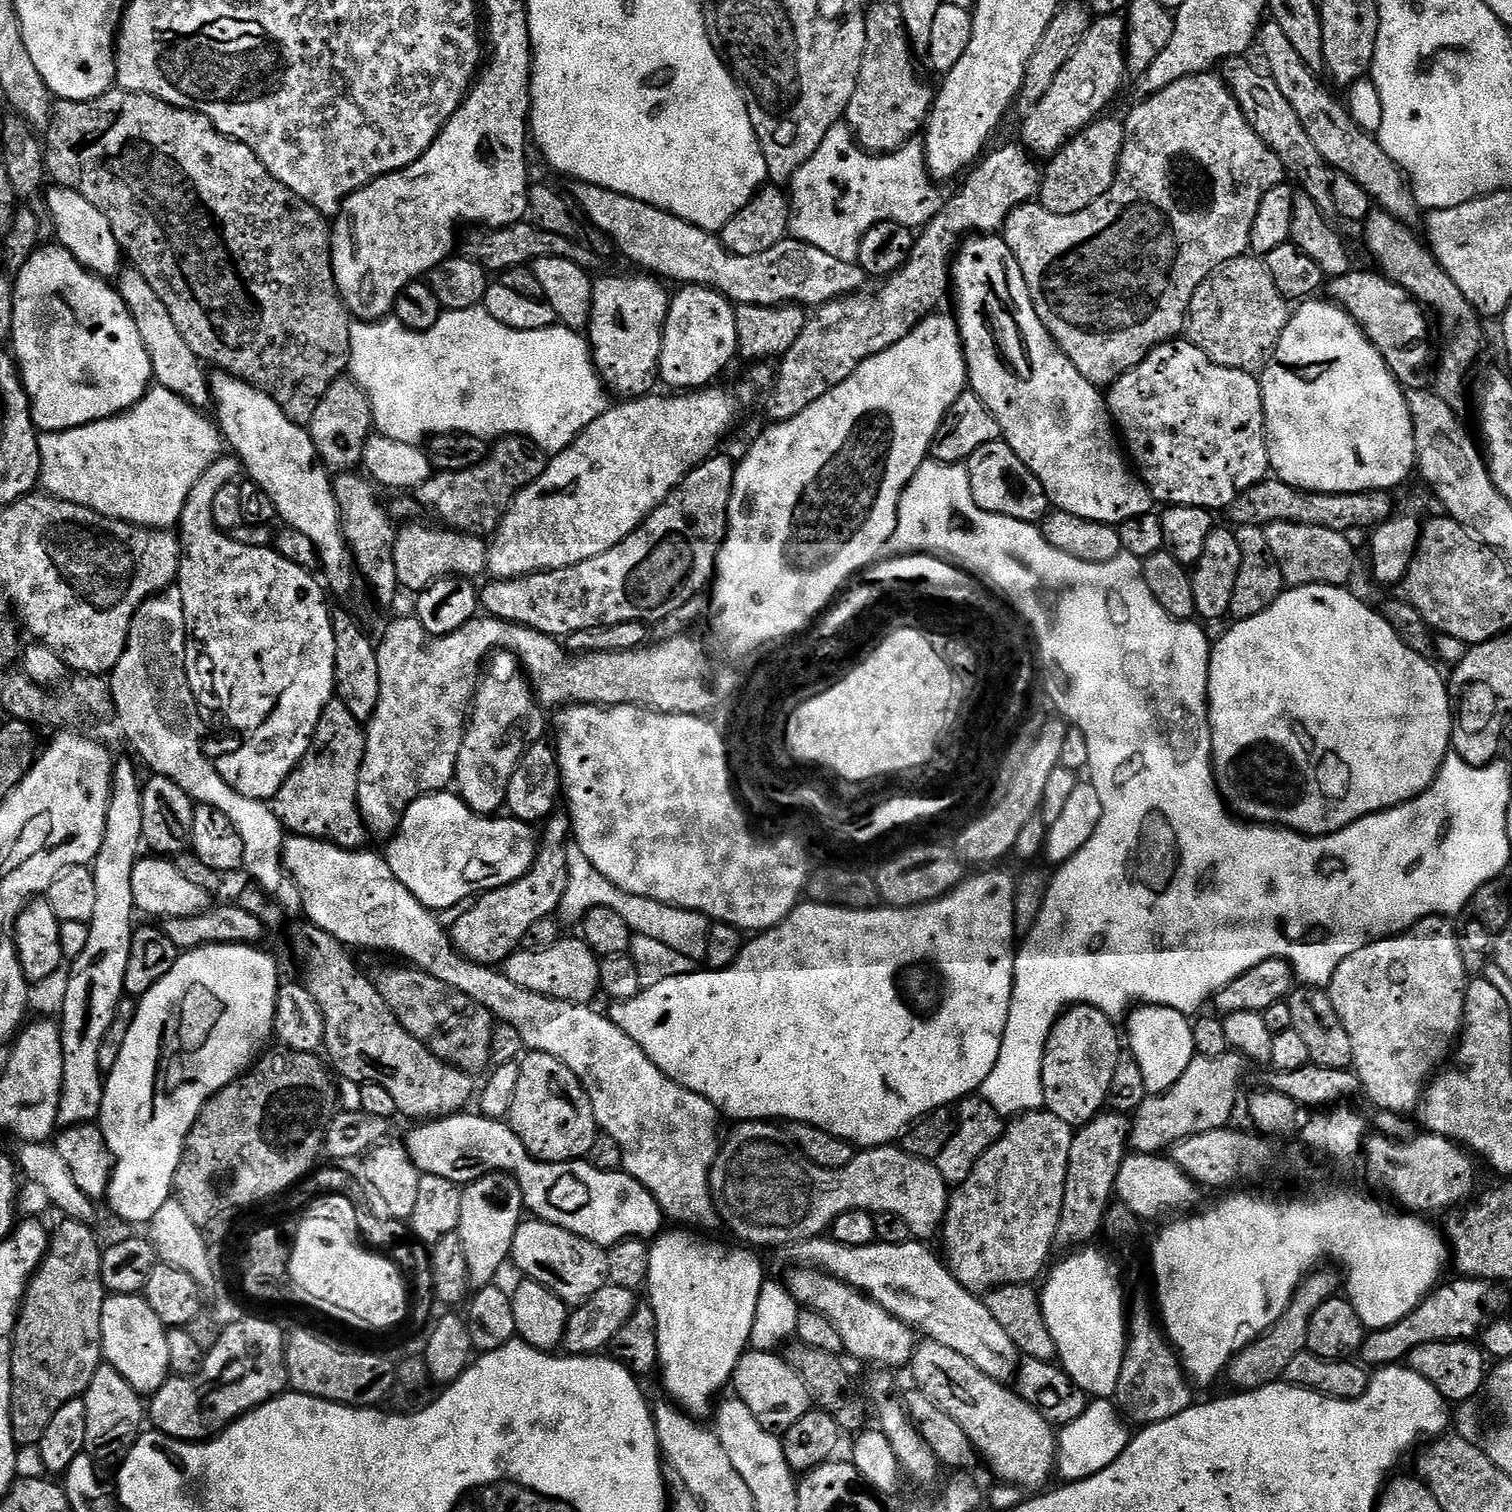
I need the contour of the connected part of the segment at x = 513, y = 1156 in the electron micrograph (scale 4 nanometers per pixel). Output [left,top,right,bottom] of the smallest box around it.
[402,1110,662,1250]

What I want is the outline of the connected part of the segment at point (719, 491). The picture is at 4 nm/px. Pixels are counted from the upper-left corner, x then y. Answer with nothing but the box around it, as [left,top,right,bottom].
[478,455,737,638]

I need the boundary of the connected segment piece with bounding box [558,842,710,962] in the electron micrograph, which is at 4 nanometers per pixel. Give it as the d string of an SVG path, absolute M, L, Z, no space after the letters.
M574 842L567 845L567 850L568 885L558 909L559 915L565 921L568 919L580 922L590 910L609 908L622 914L622 922L626 922L626 926L633 934L654 938L655 941L662 942L663 945L670 946L673 950L678 950L687 958L697 962L704 961L706 938L710 927L707 916L703 916L701 912L692 912L688 908L675 908L672 904L663 904L641 896L632 896L626 890L614 886L614 882L610 882L602 874L598 874L598 870L594 870L590 858L586 858L586 854L582 854L582 850Z

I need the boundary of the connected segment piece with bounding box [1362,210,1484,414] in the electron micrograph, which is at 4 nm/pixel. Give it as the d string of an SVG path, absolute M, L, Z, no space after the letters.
M1373 210L1362 221L1362 228L1364 228L1364 244L1368 247L1373 262L1377 264L1373 265L1389 280L1402 286L1402 290L1409 292L1418 303L1424 305L1425 309L1431 310L1434 316L1436 311L1436 316L1440 319L1440 332L1448 341L1445 342L1441 352L1439 349L1438 359L1434 364L1434 391L1452 412L1463 413L1463 408L1467 404L1469 407L1470 404L1468 375L1471 374L1472 367L1480 356L1480 347L1484 344L1484 328L1480 325L1482 323L1480 313L1464 297L1462 290L1458 290L1454 278L1450 278L1447 270L1437 262L1432 249L1421 237L1419 240L1408 229L1411 227L1405 221L1394 218L1386 211Z

